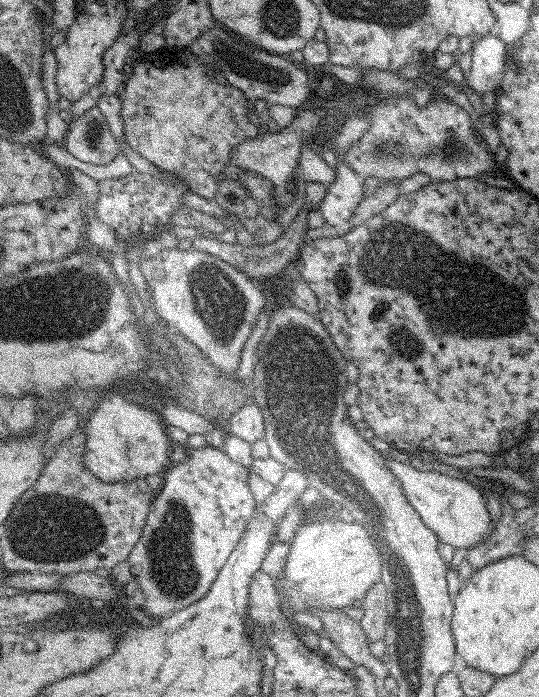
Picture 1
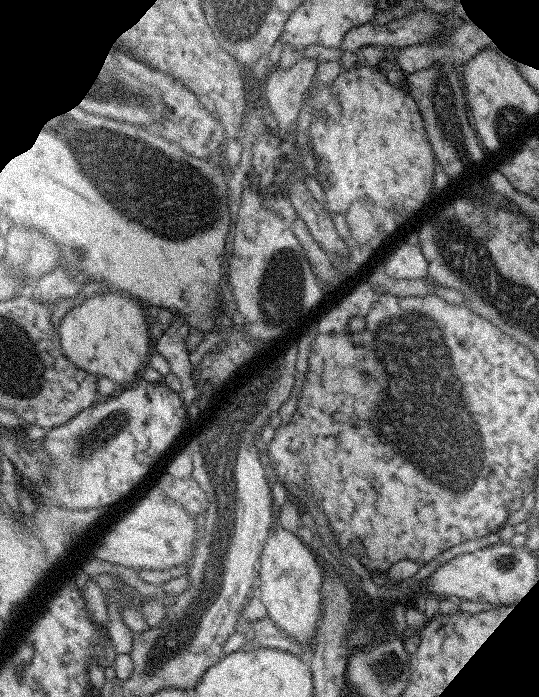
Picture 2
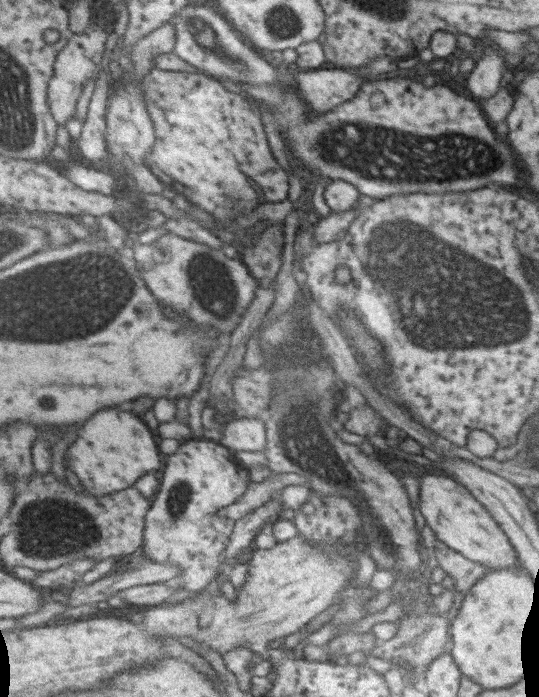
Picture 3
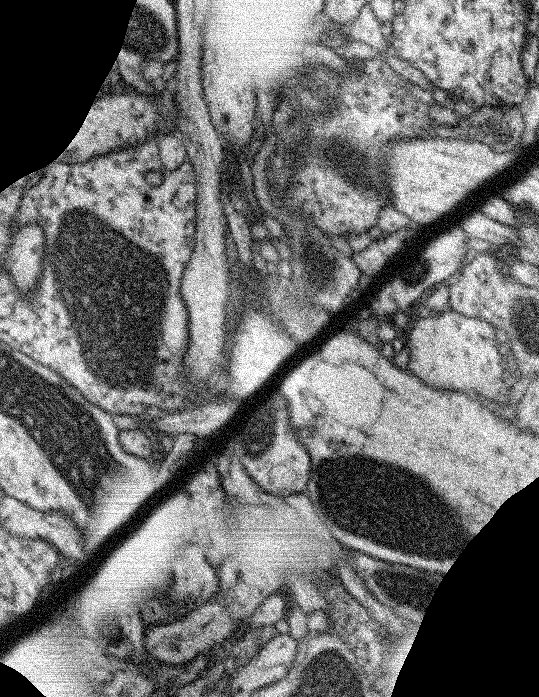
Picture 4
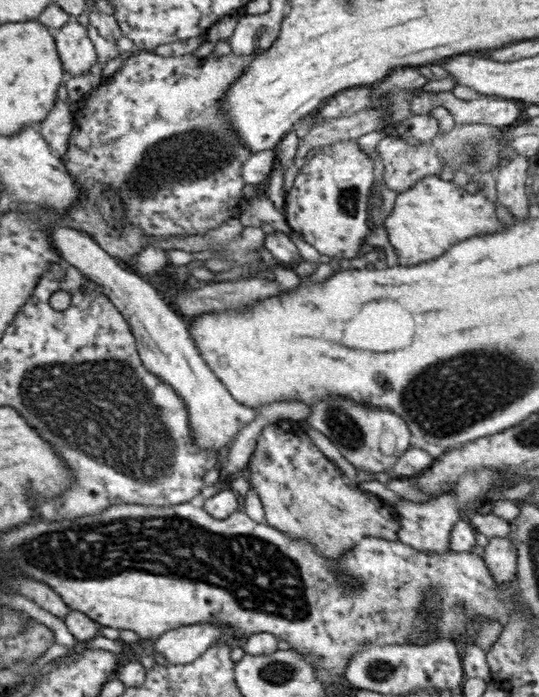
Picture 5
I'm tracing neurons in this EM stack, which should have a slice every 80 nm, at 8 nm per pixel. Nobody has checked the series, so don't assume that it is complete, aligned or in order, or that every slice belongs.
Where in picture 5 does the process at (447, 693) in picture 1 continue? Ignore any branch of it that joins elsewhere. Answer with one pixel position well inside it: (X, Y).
(75, 54)

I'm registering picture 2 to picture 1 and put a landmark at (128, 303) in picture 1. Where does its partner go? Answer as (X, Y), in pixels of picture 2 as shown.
(211, 238)

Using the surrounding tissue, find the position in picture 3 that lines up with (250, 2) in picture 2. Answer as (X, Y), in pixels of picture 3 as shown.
(11, 100)

